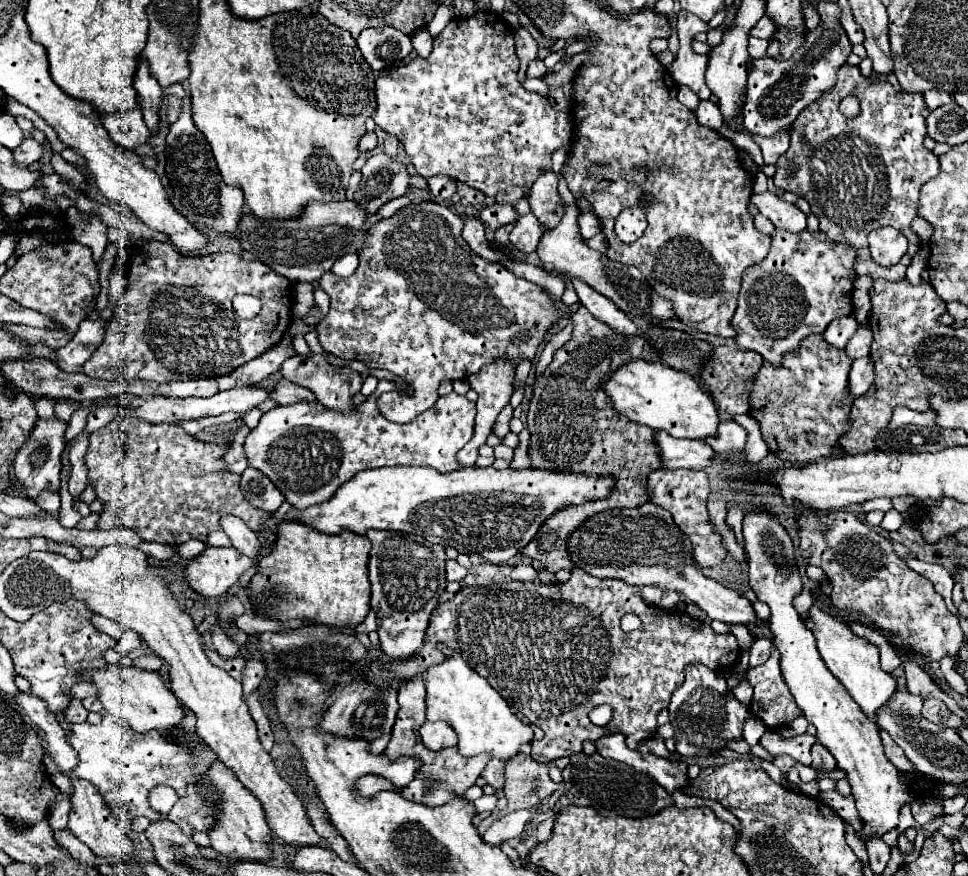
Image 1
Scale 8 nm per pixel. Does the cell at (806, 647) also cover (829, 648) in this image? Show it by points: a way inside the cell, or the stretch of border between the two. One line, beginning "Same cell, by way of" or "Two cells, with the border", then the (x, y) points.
Two cells, with the border (805, 621), (806, 626), (816, 637), (817, 649), (823, 663), (826, 665), (827, 671), (830, 671), (831, 675), (834, 676)

